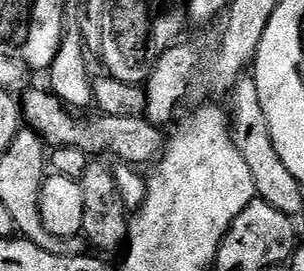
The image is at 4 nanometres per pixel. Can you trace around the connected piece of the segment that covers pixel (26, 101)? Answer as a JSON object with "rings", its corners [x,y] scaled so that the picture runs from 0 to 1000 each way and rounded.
{"rings":[[[158,328],[79,336],[66,365],[69,417],[86,469],[109,476],[161,546],[230,539],[260,546],[296,576],[345,576],[375,568],[385,590],[441,620],[464,620],[474,598],[500,601],[530,579],[536,542],[549,520],[533,469],[503,465],[487,435],[421,435],[418,428],[365,428],[322,417],[319,435],[263,435],[263,417],[243,413],[217,391],[184,347]]]}

